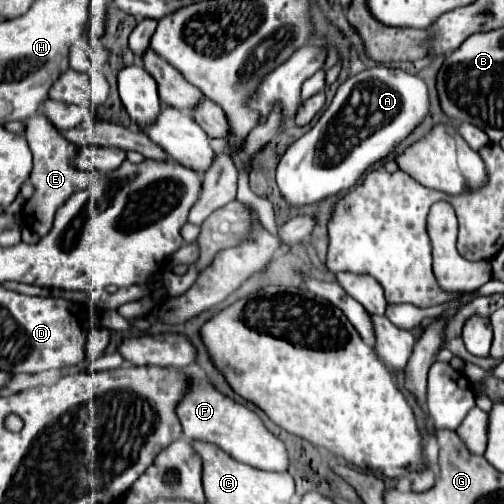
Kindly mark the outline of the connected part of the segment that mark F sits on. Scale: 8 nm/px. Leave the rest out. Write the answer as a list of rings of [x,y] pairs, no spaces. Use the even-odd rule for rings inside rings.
[[[197,378],[197,384],[193,384],[193,392],[189,392],[189,396],[185,396],[185,400],[181,402],[183,404],[177,410],[177,416],[181,416],[185,438],[217,444],[231,458],[259,470],[269,470],[269,472],[289,470],[289,454],[285,444],[263,426],[263,422],[253,410],[223,396],[205,378]]]

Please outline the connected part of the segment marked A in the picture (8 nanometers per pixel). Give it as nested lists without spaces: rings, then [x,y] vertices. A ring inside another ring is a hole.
[[[375,66],[347,78],[317,124],[295,140],[277,166],[277,186],[289,206],[309,206],[357,184],[375,164],[387,158],[429,114],[427,84],[409,72]]]

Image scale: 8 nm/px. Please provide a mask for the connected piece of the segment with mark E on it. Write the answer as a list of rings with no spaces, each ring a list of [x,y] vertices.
[[[35,114],[27,118],[23,134],[33,152],[33,172],[29,180],[35,186],[33,198],[29,198],[25,204],[25,214],[27,214],[25,224],[39,236],[45,236],[53,226],[55,212],[69,200],[71,194],[75,194],[77,190],[89,188],[93,178],[101,178],[101,172],[77,170],[73,166],[73,158],[77,156],[77,146],[69,142],[65,136],[61,136],[61,132],[53,126],[53,122],[49,122],[43,114]]]

